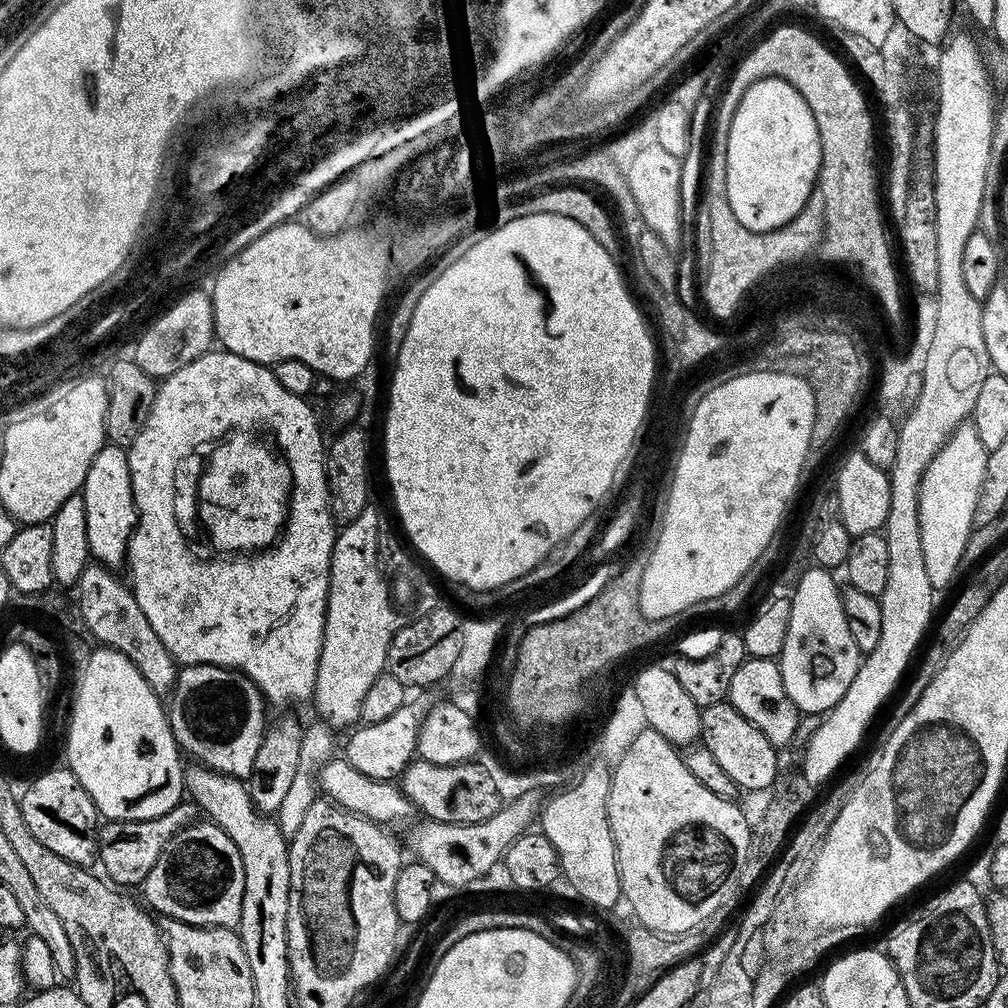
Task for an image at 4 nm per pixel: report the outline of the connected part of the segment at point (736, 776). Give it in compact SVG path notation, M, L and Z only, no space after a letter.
M730 702L700 709L700 740L740 790L768 790L778 780L776 771L780 768L780 760L776 757L777 745L770 743L766 734L762 734L762 730L758 730L758 726L754 726L754 722L746 719Z

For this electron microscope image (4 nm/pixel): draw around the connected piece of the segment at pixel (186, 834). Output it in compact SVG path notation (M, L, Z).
M213 822L205 823L189 824L181 832L176 832L169 838L158 862L144 880L142 891L148 899L147 907L153 913L161 912L159 914L161 917L195 924L198 928L235 929L239 925L242 914L242 890L244 889L242 858L239 857L238 846L218 825Z

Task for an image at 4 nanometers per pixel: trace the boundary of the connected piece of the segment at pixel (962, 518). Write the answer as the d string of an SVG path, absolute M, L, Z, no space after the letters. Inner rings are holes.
M959 427L929 462L920 482L920 532L924 558L933 574L961 567L964 548L974 529L974 510L980 496L980 481L988 465L989 452L984 449L975 428Z

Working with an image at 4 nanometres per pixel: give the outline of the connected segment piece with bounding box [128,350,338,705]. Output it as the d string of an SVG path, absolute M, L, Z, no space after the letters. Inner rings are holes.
M209 350L159 381L152 409L136 436L134 450L128 452L132 488L140 488L140 484L148 488L148 480L152 480L152 484L172 488L172 480L176 480L176 476L168 476L168 472L172 472L172 464L178 464L178 470L182 470L182 466L188 467L188 472L194 477L210 470L212 463L208 452L212 452L212 448L206 448L206 442L200 442L208 440L208 436L256 426L279 437L279 445L290 460L290 470L295 473L292 481L296 484L293 488L296 492L294 506L290 508L285 533L279 536L274 546L265 547L255 554L206 562L197 560L196 568L188 572L188 580L192 580L196 588L188 588L184 604L172 604L172 600L180 600L180 588L172 588L172 592L164 592L164 596L160 596L160 600L168 600L168 604L160 604L160 616L146 616L177 665L213 664L234 668L259 686L269 705L311 701L324 637L324 611L328 609L328 571L332 565L338 528L328 494L326 440L324 444L320 420L308 402L305 397L290 394L290 390L284 389L269 365L250 362L250 358L242 358L233 352Z

